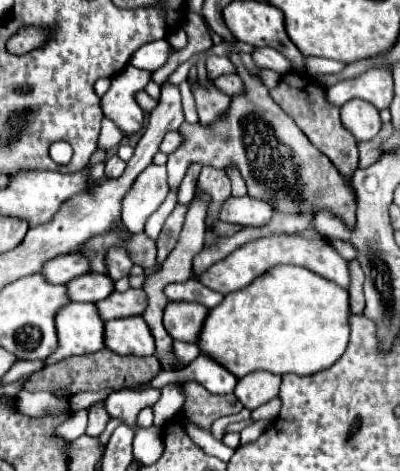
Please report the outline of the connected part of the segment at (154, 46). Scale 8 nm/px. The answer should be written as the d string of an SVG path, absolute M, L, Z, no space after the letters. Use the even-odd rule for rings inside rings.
M163 39L163 41L153 41L143 45L141 49L135 51L131 65L136 68L153 72L167 63L171 55L171 45Z

